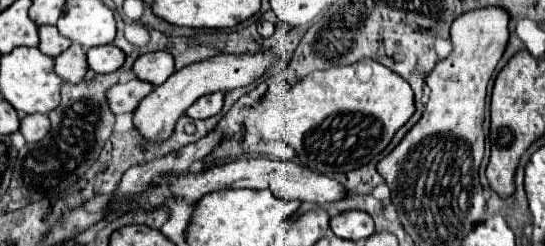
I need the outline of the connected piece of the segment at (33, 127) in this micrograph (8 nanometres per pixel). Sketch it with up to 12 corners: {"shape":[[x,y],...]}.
{"shape":[[25,115],[19,127],[27,143],[49,131],[47,115]]}

